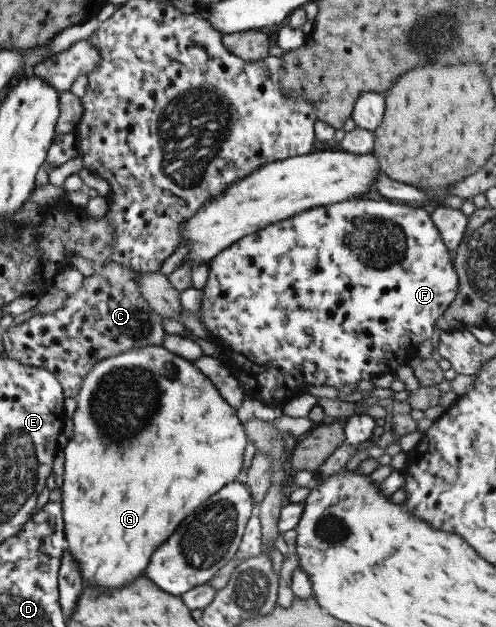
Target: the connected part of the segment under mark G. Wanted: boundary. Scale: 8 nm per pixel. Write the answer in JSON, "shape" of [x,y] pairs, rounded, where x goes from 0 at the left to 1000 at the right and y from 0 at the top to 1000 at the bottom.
{"shape":[[[296,550],[266,555],[250,563],[194,577],[163,608],[153,633],[153,649],[145,668],[145,695],[125,716],[129,727],[123,780],[123,823],[129,856],[135,863],[133,877],[159,901],[159,915],[167,933],[222,933],[226,943],[262,930],[272,920],[286,917],[298,901],[302,882],[315,869],[323,869],[365,828],[389,817],[407,802],[433,788],[448,775],[472,767],[488,743],[488,721],[496,710],[496,694],[488,676],[476,663],[476,654],[466,649],[431,619],[431,614],[387,581],[387,576],[365,571],[359,565],[339,560],[333,553]]]}

